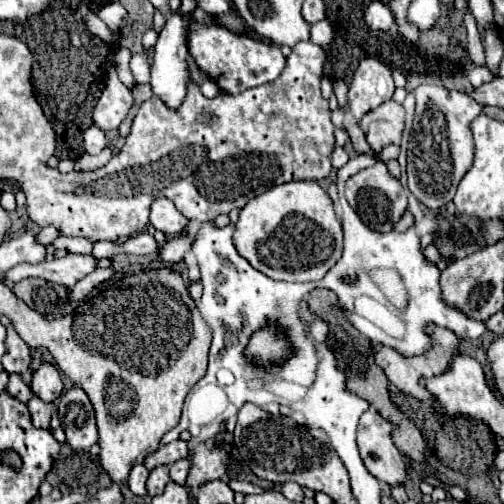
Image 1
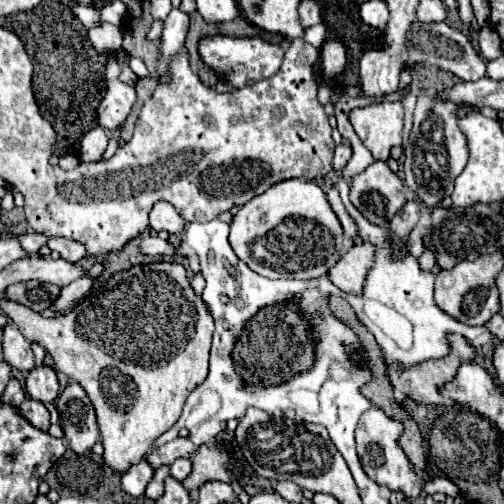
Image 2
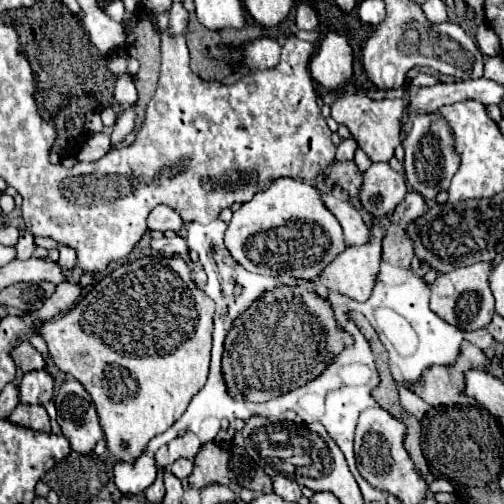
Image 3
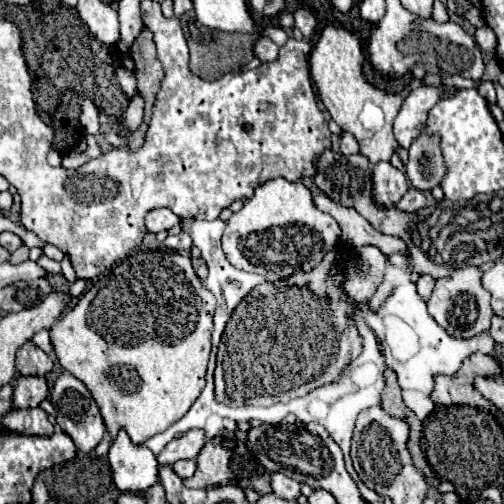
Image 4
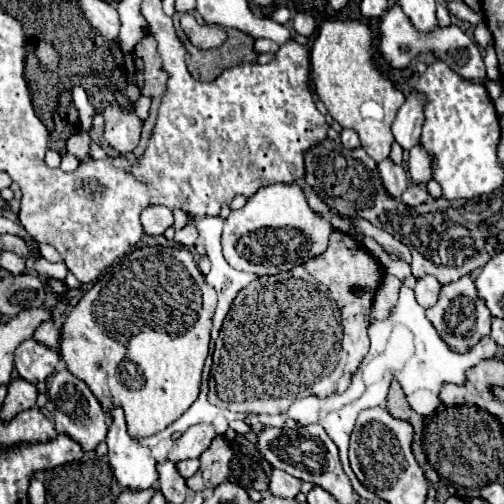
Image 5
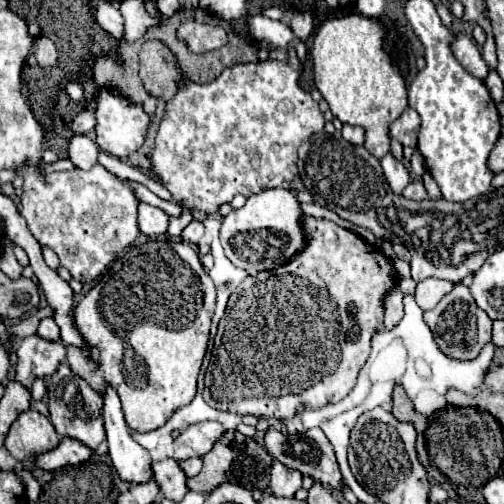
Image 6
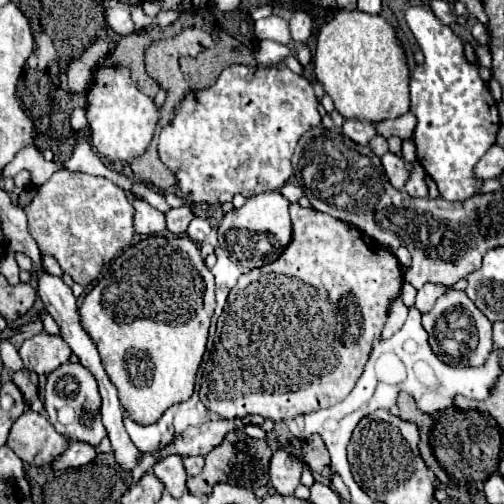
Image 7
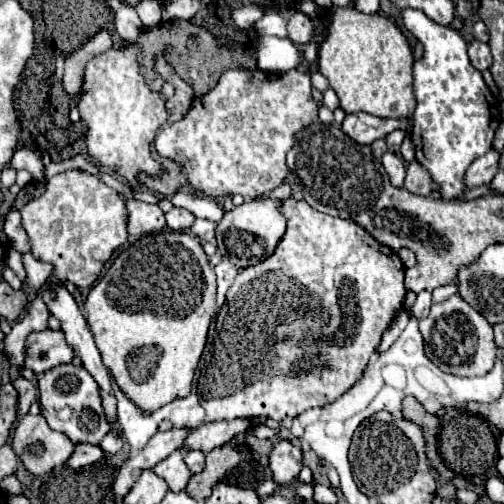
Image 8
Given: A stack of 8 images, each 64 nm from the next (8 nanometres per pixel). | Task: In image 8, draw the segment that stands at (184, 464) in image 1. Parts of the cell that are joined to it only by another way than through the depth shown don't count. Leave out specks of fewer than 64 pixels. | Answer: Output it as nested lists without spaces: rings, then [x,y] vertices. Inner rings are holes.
[[[188,452],[184,456],[184,462],[186,462],[186,466],[190,468],[192,474],[198,474],[204,468],[204,454],[202,452]]]

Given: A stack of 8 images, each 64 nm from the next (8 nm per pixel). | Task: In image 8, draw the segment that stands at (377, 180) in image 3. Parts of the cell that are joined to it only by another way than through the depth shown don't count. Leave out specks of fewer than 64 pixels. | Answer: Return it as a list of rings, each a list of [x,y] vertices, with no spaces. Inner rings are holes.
[[[386,152],[386,154],[382,156],[382,166],[386,168],[392,186],[398,186],[398,188],[400,188],[400,186],[404,184],[404,178],[406,178],[404,160],[402,160],[398,154],[394,154],[394,152]]]

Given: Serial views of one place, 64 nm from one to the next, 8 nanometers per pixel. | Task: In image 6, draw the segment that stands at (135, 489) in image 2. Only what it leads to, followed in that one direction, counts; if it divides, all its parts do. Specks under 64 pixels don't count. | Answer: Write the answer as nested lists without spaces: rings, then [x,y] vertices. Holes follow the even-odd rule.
[[[112,388],[104,394],[104,422],[106,422],[106,442],[112,466],[124,482],[144,484],[152,480],[152,460],[146,448],[142,448],[128,430],[120,398]]]

